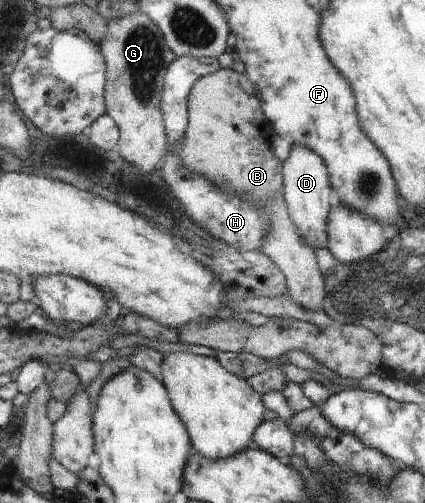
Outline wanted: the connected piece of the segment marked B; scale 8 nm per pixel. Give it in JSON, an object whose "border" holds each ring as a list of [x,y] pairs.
{"border":[[[219,68],[200,77],[190,87],[187,95],[187,126],[175,145],[167,145],[167,153],[173,153],[191,173],[205,177],[221,191],[235,195],[265,215],[265,235],[259,252],[275,263],[281,271],[293,303],[305,311],[321,307],[325,295],[322,274],[317,268],[313,249],[307,247],[285,209],[281,195],[282,162],[271,155],[267,134],[271,132],[265,122],[255,88],[244,73],[231,68]]]}

